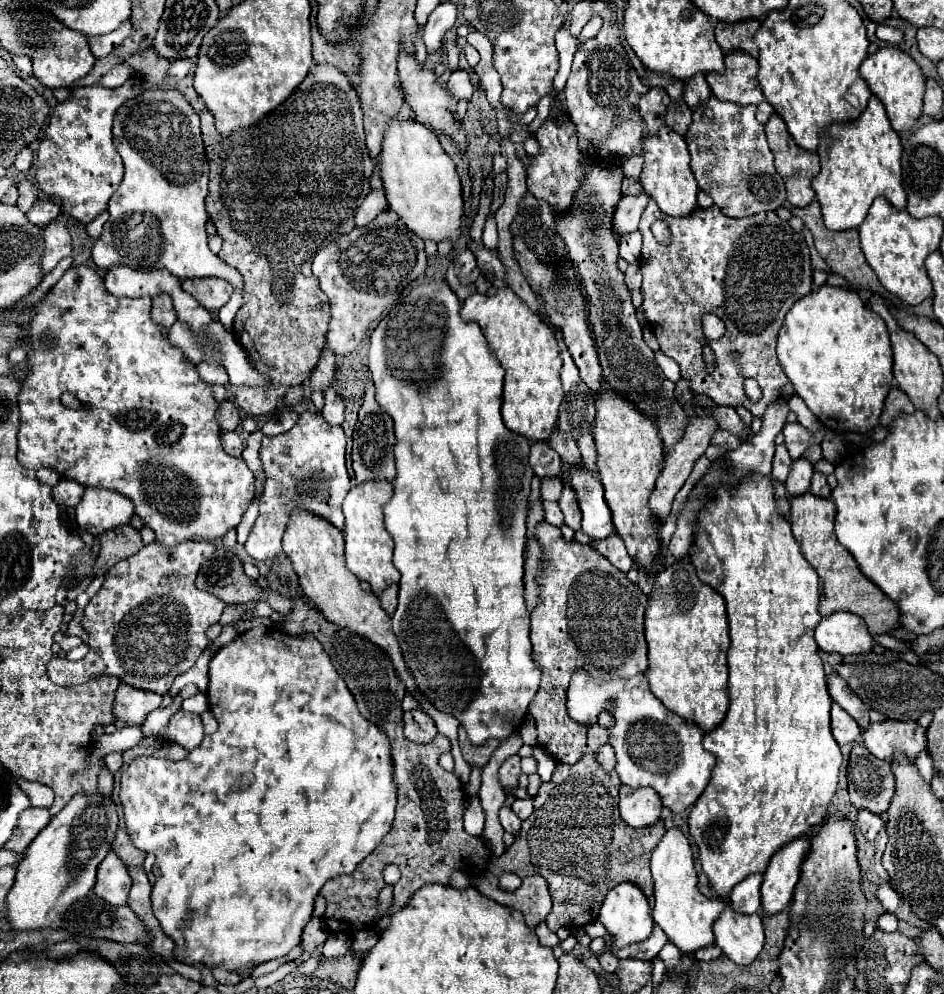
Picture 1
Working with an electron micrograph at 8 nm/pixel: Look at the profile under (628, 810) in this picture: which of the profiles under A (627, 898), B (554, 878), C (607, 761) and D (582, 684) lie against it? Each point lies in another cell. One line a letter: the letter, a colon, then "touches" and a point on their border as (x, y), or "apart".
A: apart
B: touches (625, 820)
C: apart
D: touches (649, 787)

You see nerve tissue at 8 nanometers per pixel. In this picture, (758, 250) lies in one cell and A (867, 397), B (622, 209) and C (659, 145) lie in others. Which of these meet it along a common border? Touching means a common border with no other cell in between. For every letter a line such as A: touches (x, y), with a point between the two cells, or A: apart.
A: touches (778, 333)
B: touches (642, 213)
C: touches (666, 213)

